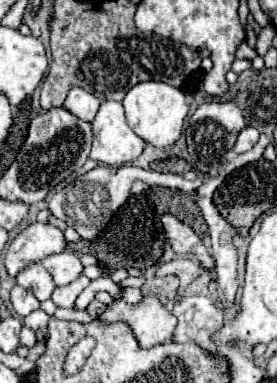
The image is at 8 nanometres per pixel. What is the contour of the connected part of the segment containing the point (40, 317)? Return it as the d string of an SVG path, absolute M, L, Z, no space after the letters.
M33 310L31 314L27 314L25 318L23 318L23 324L27 326L27 328L31 328L31 330L41 330L41 328L45 328L47 326L47 322L49 322L49 314L45 314L43 310Z

